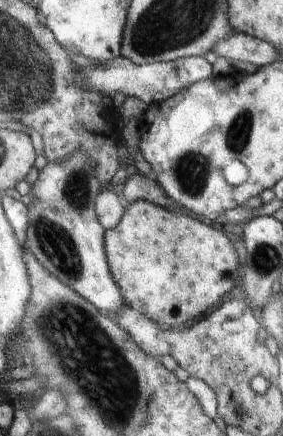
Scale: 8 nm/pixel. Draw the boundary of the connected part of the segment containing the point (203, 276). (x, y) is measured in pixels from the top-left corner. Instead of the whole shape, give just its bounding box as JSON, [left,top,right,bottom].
[106,200,240,329]

